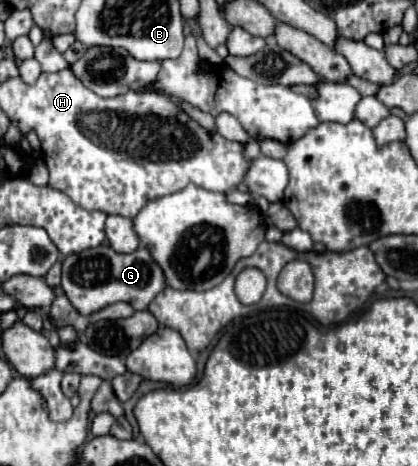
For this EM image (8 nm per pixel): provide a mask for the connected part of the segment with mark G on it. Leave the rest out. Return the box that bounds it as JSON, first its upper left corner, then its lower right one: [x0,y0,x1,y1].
[61,245,165,315]

